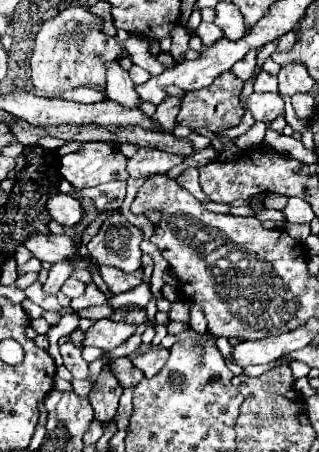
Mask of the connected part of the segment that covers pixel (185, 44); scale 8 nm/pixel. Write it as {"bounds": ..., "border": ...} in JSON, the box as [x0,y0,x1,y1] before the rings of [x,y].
{"bounds":[169,25,190,63],"border":[[[177,25],[171,34],[173,43],[171,44],[169,52],[177,63],[185,60],[183,55],[189,49],[190,36],[185,32],[187,31],[181,25]]]}

